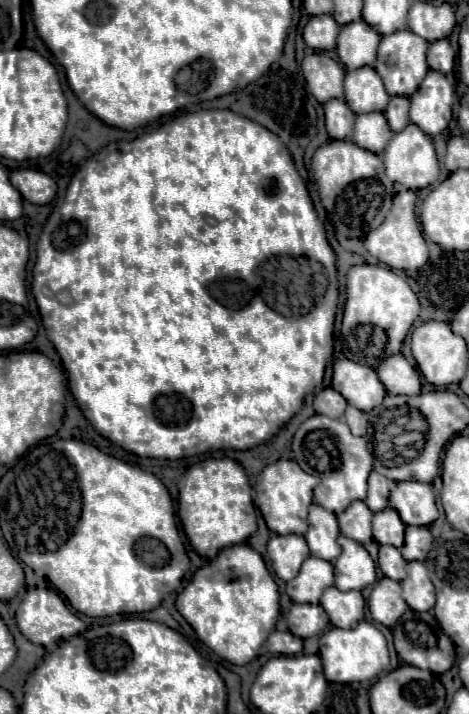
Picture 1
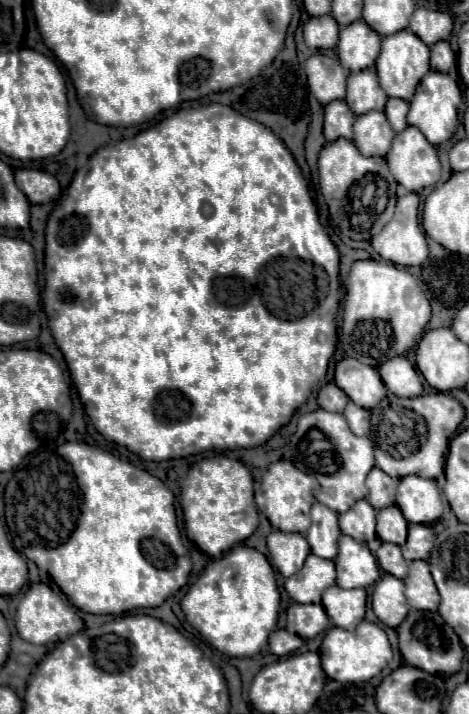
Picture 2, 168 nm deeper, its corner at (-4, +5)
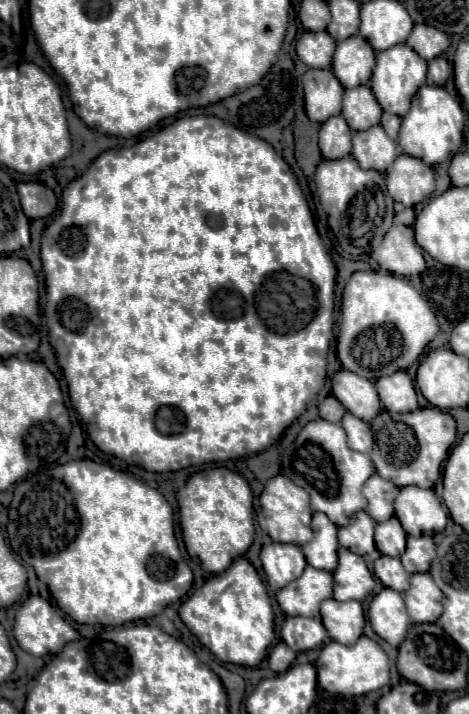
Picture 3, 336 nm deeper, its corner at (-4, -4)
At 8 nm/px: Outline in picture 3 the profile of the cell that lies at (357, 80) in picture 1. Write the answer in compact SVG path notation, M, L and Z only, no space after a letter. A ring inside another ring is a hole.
M368 86L348 88L344 92L342 116L348 120L348 126L352 130L368 130L370 126L380 124L382 108L376 104L376 98Z

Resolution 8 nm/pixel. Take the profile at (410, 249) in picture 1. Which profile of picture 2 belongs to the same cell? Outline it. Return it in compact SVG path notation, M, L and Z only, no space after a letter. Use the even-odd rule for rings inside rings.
M408 193L398 199L394 217L384 225L384 231L372 239L374 251L394 265L422 265L428 257L426 237L418 225L418 195Z

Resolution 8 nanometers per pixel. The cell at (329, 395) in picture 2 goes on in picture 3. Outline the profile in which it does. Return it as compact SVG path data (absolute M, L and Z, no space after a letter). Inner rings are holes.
M328 396L324 398L320 404L318 404L318 410L320 410L320 418L328 420L328 422L340 422L342 416L344 416L344 406L334 398L334 396Z

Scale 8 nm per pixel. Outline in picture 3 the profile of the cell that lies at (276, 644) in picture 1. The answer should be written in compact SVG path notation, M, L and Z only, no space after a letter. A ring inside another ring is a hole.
M278 642L274 648L272 648L272 652L270 652L270 656L268 656L268 666L270 666L270 670L274 670L274 672L284 672L284 670L288 670L290 666L292 666L292 662L296 660L296 652L292 650L292 648L288 648L284 642Z

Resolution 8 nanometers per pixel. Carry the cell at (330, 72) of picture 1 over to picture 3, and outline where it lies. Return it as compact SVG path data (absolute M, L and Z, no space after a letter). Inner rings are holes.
M310 68L304 74L304 102L306 102L306 114L310 120L324 122L330 116L338 116L342 108L342 94L344 94L344 86L336 80L330 68Z

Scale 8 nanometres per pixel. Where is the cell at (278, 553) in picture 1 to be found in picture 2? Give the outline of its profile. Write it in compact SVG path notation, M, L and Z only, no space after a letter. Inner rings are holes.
M272 531L266 539L270 559L282 577L290 577L304 565L304 559L310 553L308 541L300 533Z

